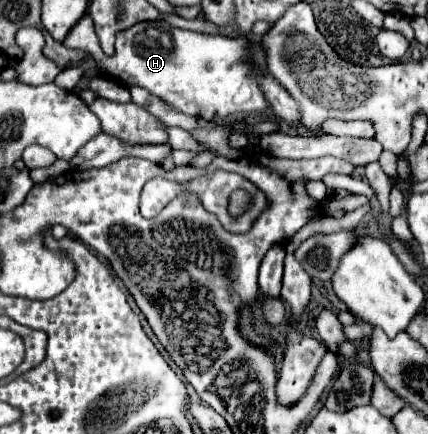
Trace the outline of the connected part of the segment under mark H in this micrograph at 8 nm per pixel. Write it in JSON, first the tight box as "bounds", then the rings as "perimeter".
{"bounds":[63,18,269,122],"perimeter":[[[81,18],[77,22],[77,26],[65,36],[63,44],[67,48],[87,50],[95,60],[99,60],[103,64],[105,74],[109,78],[113,78],[115,82],[141,86],[141,88],[149,90],[151,94],[155,94],[155,96],[163,98],[165,102],[169,102],[175,110],[181,110],[189,116],[201,116],[205,120],[217,120],[217,122],[235,122],[241,116],[249,116],[251,112],[253,114],[265,112],[269,108],[267,100],[263,98],[263,90],[259,86],[259,82],[267,74],[265,52],[263,52],[261,42],[255,42],[251,38],[231,38],[219,36],[219,34],[187,32],[187,30],[173,28],[167,22],[153,20],[153,22],[139,22],[133,28],[119,32],[117,42],[115,42],[115,56],[109,58],[109,56],[103,54],[103,50],[99,46],[95,30],[91,28],[91,20]]]}

